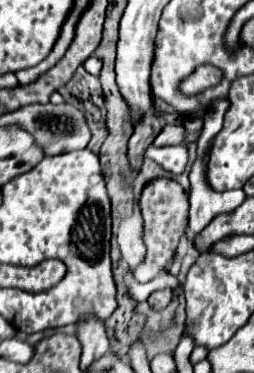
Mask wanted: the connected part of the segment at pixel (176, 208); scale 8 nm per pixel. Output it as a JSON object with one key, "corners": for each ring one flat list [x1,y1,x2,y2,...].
{"corners":[[155,179,151,181,139,199,141,205,141,213,145,219,145,245,147,245,147,257,145,261,131,271,131,277,147,283,153,277,157,277,161,271,165,271,175,253,177,253,177,245,179,239,187,233,187,219,189,219,189,191,185,191,177,181,169,181,169,179]]}

